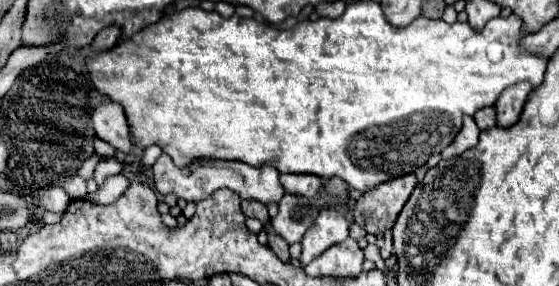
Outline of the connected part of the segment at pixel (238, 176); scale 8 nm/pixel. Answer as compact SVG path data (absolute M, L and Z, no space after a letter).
M160 156L156 164L152 166L152 176L154 176L154 186L160 194L170 194L174 192L178 198L184 198L188 202L200 202L214 194L220 188L230 188L234 190L242 200L258 200L262 204L278 202L286 192L278 180L280 172L272 166L262 166L254 168L242 162L224 162L224 160L196 160L188 168L174 168L172 160L168 156Z

